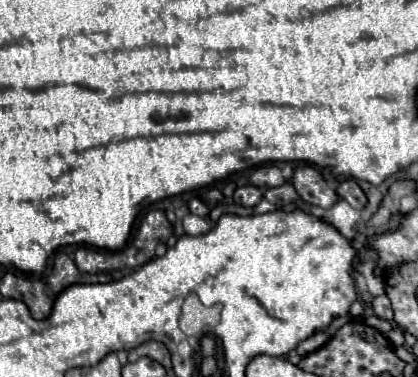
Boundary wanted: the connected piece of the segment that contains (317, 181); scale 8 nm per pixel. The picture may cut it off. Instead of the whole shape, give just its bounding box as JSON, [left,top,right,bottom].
[291,165,337,209]

